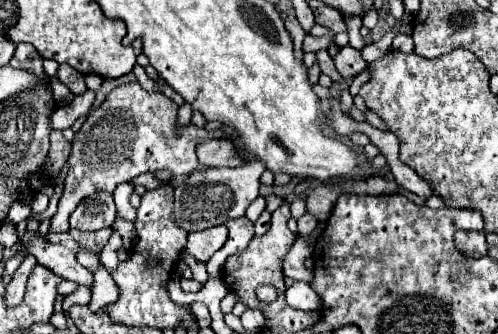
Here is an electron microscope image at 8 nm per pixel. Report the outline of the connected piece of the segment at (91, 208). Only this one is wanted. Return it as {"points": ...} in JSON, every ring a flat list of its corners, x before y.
{"points":[[96,192,88,198,84,198,78,208,70,216,70,228,78,230,100,230,110,228,116,218,116,206,112,200,112,194,108,192]]}

